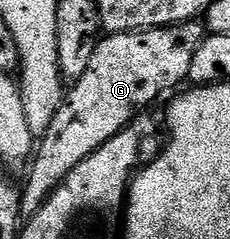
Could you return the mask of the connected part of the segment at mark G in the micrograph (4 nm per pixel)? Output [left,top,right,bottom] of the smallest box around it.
[20,20,206,219]

